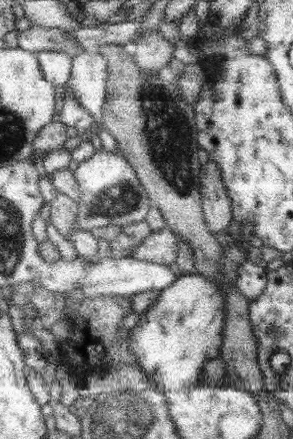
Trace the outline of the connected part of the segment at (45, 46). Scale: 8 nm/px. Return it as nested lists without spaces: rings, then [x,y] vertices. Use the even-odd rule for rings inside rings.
[[[30,26],[20,32],[19,47],[30,52],[43,50],[64,51],[72,58],[86,49],[72,37],[72,32],[58,28],[39,28]]]

